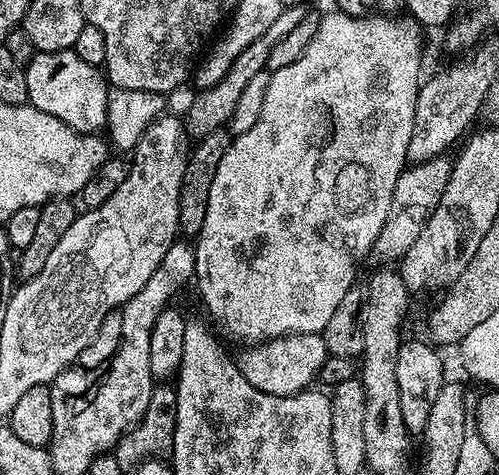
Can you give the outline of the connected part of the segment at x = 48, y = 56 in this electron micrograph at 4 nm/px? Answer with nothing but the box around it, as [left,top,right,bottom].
[25,49,109,134]

